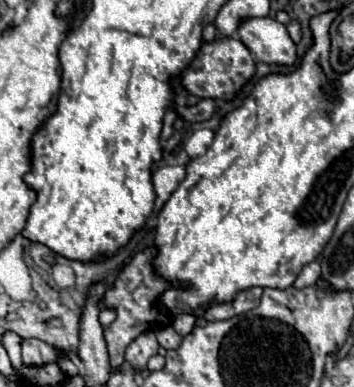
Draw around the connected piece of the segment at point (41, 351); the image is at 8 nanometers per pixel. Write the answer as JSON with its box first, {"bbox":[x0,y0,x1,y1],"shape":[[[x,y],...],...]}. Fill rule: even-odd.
{"bbox":[22,338,60,366],"shape":[[[28,338],[22,342],[22,360],[24,364],[32,364],[32,366],[42,366],[48,362],[58,362],[60,356],[56,354],[56,350],[36,338]]]}

